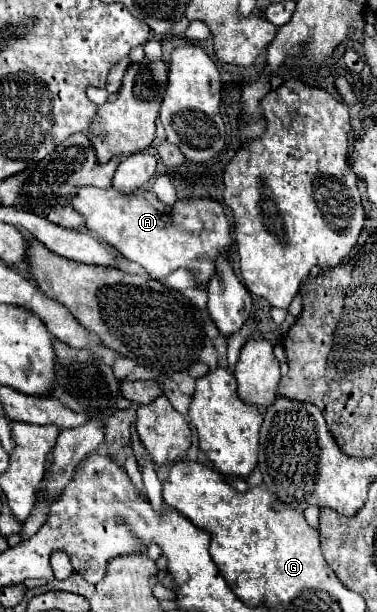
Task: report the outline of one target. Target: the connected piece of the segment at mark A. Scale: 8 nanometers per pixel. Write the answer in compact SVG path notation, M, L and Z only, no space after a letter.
M83 187L73 199L73 207L85 217L89 231L95 231L97 235L105 237L109 245L113 245L129 261L141 265L147 271L147 275L151 275L153 279L163 279L177 269L187 269L193 273L197 287L205 289L209 281L217 275L215 269L217 257L229 259L229 251L233 245L233 235L231 235L233 225L229 223L227 209L215 199L183 199L177 201L173 207L165 207L155 199L151 191L143 191L143 189L131 195L119 195L119 191L115 191L113 187L111 189Z

